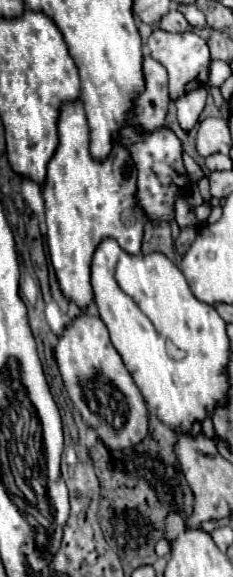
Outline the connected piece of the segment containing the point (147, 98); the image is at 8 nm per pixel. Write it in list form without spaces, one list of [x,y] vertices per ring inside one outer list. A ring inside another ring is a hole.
[[[145,55],[143,73],[147,85],[133,107],[133,123],[145,131],[155,131],[163,125],[169,107],[167,71],[161,63]]]

